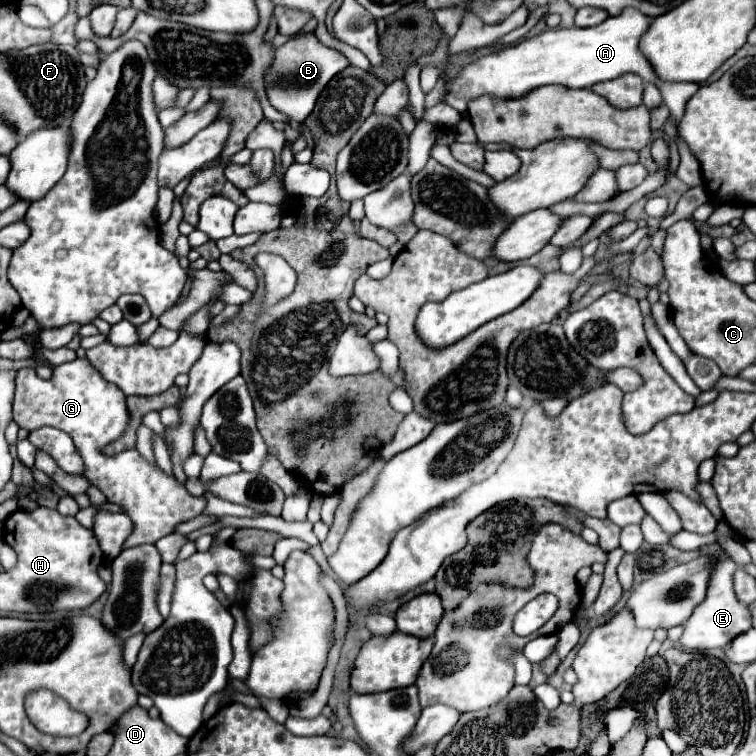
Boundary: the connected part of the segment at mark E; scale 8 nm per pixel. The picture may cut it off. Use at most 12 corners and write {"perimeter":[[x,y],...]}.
{"perimeter":[[719,543],[711,559],[705,599],[683,623],[677,641],[687,653],[725,647],[751,629],[737,601],[737,565]]}

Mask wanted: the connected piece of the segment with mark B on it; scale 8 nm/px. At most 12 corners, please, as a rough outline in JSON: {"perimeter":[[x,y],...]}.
{"perimeter":[[299,33],[275,49],[269,103],[305,121],[347,65],[343,53]]}

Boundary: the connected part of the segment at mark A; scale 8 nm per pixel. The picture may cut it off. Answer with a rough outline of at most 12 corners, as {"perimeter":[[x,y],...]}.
{"perimeter":[[651,19],[553,27],[459,67],[443,103],[587,89],[637,73],[679,123],[701,85],[663,83],[639,51]]}

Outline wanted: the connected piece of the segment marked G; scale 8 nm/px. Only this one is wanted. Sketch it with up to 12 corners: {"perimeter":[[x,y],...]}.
{"perimeter":[[87,357],[39,379],[19,369],[13,417],[73,439],[81,475],[123,507],[123,547],[155,543],[201,515],[125,431],[121,389]]}

